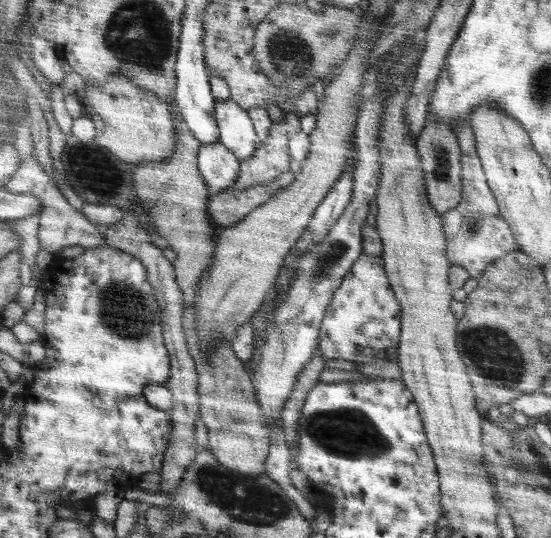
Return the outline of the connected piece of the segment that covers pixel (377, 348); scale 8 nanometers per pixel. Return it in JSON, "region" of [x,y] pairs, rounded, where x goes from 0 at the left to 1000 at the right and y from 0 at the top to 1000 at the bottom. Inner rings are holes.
{"region":[[[653,474],[648,496],[641,496],[641,511],[619,524],[619,541],[612,541],[612,556],[604,556],[604,571],[597,586],[588,586],[581,606],[577,651],[590,669],[626,667],[659,678],[670,671],[697,667],[699,649],[721,647],[724,632],[724,600],[730,600],[731,582],[724,574],[724,558],[706,526],[697,502],[693,476]]]}

